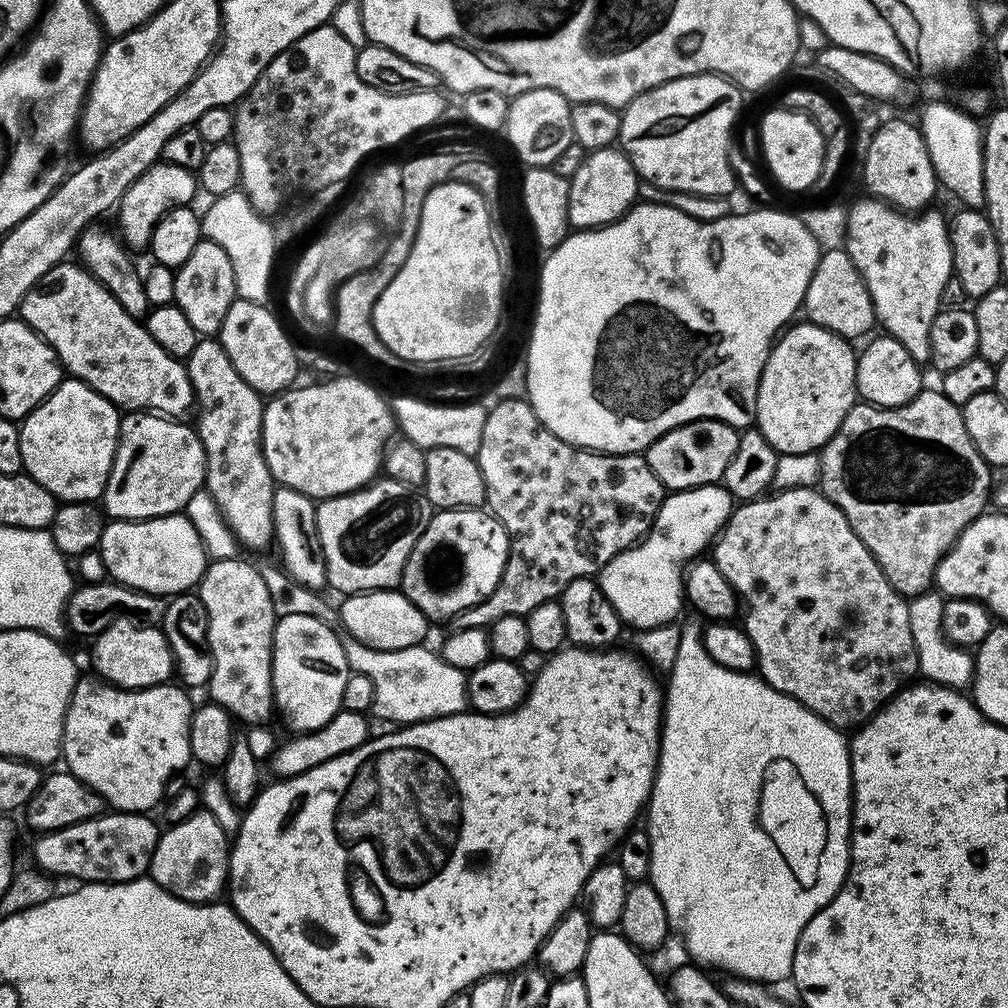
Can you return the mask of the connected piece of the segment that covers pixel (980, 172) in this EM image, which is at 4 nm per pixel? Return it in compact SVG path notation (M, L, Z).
M932 102L925 106L918 126L927 144L931 162L937 177L944 185L961 198L965 207L980 210L985 207L983 133L979 121L963 109L944 102Z

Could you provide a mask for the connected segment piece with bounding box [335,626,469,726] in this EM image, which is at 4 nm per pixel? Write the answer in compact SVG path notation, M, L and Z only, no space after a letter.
M343 626L335 629L338 642L346 654L349 669L365 675L373 683L371 715L380 720L393 720L393 725L420 724L443 716L453 716L469 707L468 685L465 673L450 666L440 657L439 651L428 649L424 644L415 644L402 650L378 650L358 642Z

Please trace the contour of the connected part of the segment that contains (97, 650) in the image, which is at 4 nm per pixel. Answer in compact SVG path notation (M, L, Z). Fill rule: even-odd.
M115 620L91 644L95 675L117 688L153 688L173 679L174 661L163 627L139 624L136 620Z

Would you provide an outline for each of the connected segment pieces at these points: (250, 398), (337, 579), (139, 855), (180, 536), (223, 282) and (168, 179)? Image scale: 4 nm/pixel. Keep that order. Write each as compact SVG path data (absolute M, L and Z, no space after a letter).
M197 339L194 350L186 361L188 377L192 383L195 411L200 411L194 419L194 427L200 435L202 446L206 450L206 474L204 482L209 495L217 504L224 516L228 528L236 540L248 548L264 548L273 543L272 535L272 494L274 481L266 466L264 446L262 443L262 426L264 425L264 405L261 393L255 392L238 370L234 370L234 362L220 345L219 339Z
M377 478L367 488L317 503L318 534L331 587L343 594L355 594L392 590L403 581L410 550L434 515L423 491L412 488L402 480Z
M112 810L62 830L41 832L35 837L36 845L32 848L35 867L53 878L73 876L80 880L76 882L93 884L128 884L141 879L149 871L162 833L161 826L150 817L142 812Z
M185 513L141 521L109 521L103 527L98 551L115 583L161 598L197 587L208 562L201 536Z
M201 239L190 258L175 271L173 301L186 314L197 335L214 336L219 333L226 311L236 299L234 270L226 250L217 243Z
M158 162L150 166L150 170L146 170L146 174L142 174L142 178L138 178L138 182L134 182L130 190L126 190L118 205L118 213L120 212L118 232L123 243L132 250L147 249L151 245L152 231L156 223L170 210L188 206L197 187L198 176L193 169L167 162Z

